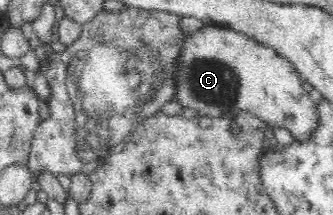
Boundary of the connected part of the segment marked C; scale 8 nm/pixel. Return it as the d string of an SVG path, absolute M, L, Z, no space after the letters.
M205 24L186 37L182 49L182 61L175 73L177 101L185 107L195 109L199 116L216 118L248 112L273 127L287 127L293 137L305 137L315 126L317 114L314 101L304 90L303 80L294 64L282 57L274 48L268 47L245 33L226 26Z

